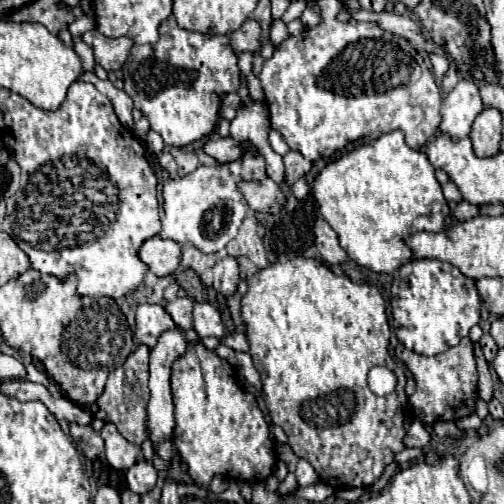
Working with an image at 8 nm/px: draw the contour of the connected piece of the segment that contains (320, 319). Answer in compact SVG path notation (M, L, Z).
M292 256L277 260L248 278L248 292L242 298L242 320L246 324L250 356L262 376L270 418L276 426L284 428L296 456L308 460L320 480L334 490L374 484L394 460L394 454L404 450L402 440L407 422L413 417L406 412L404 372L396 370L398 386L384 398L376 396L366 384L372 366L388 364L392 333L388 319L384 298L374 286L336 276L314 258Z

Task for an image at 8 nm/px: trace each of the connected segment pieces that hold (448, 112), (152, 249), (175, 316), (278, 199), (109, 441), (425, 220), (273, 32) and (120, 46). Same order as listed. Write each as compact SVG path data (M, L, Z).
M460 80L456 88L442 100L440 130L460 140L470 134L476 116L484 110L478 86L472 80Z
M160 236L148 238L140 248L140 260L156 276L170 276L180 264L180 244L172 240L162 240Z
M174 298L164 304L164 310L170 318L184 330L192 328L192 300L190 298Z
M270 178L240 182L238 190L242 192L242 196L248 202L250 210L254 210L254 212L276 214L282 208L284 194L282 194L280 186Z
M110 422L102 428L102 438L106 442L106 458L114 470L128 470L136 462L142 462L142 450L138 444L130 444Z
M392 130L382 134L380 138L354 148L342 158L326 164L320 174L308 182L310 194L314 196L322 218L330 224L330 228L338 234L340 246L348 252L348 256L374 272L392 272L402 264L412 260L412 252L404 244L404 238L414 232L440 232L444 228L446 214L450 212L442 188L434 176L434 168L428 162L426 154L412 150L404 142L404 134L400 130Z
M274 20L272 22L272 28L270 28L270 40L274 46L278 46L284 38L288 38L288 30L286 30L286 24L282 20Z
M90 30L82 36L82 40L94 50L96 62L102 64L106 72L120 70L134 46L130 38L104 38L98 30Z

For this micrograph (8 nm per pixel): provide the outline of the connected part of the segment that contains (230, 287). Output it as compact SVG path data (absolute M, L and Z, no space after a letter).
M224 256L216 262L214 266L214 288L224 294L230 296L236 292L238 286L238 262L232 256Z

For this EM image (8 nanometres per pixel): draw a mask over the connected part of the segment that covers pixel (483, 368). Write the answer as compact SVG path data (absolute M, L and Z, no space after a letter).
M478 340L474 342L474 358L476 358L476 368L478 368L478 398L488 402L492 398L492 378L490 378L490 368L480 350Z

